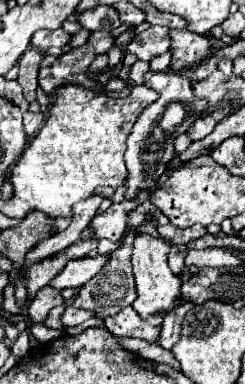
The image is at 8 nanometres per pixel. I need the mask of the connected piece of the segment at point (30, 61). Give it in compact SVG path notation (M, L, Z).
M28 49L20 61L18 61L18 67L20 67L20 75L18 75L18 83L22 85L24 89L24 97L28 103L36 101L36 89L38 89L38 67L44 59L44 53L38 51L38 49Z

